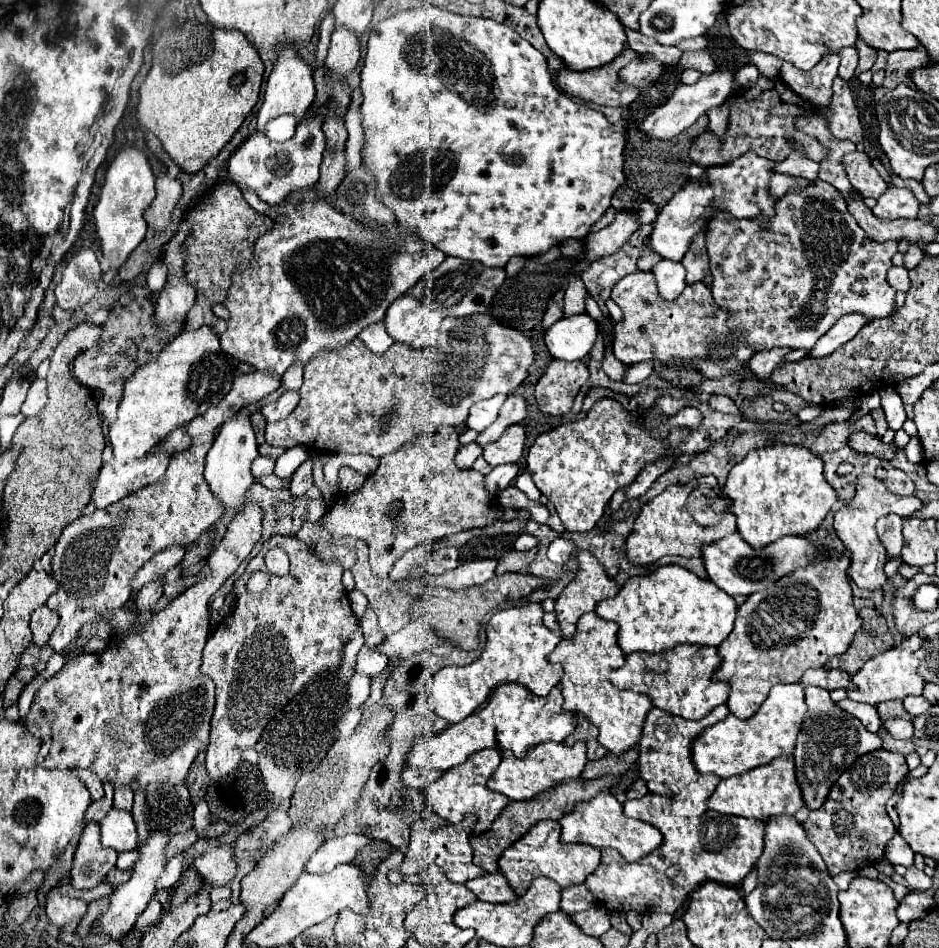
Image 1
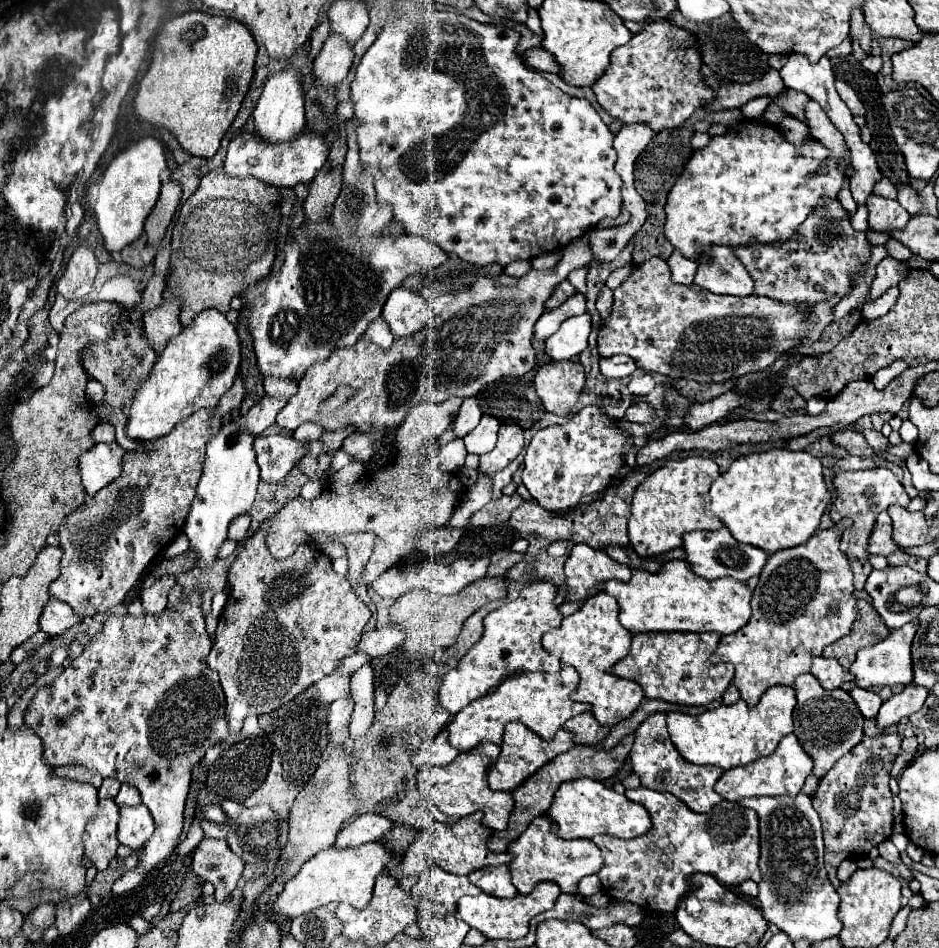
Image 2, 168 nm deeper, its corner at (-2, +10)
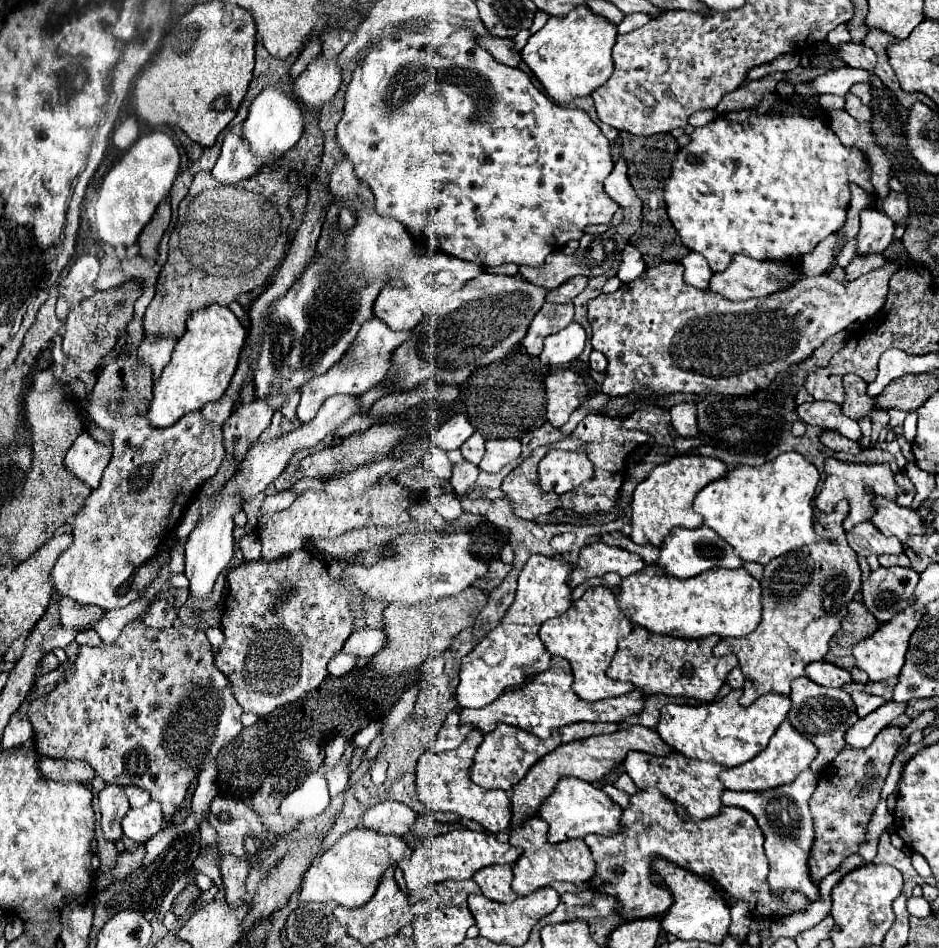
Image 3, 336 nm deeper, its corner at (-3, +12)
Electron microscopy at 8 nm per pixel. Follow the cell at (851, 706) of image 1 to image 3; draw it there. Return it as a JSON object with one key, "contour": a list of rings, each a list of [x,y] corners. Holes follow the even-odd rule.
{"contour":[[[853,691],[851,697],[853,697],[853,701],[855,701],[855,707],[857,707],[857,715],[859,715],[859,717],[869,715],[871,711],[879,709],[879,707],[885,703],[883,697],[869,695],[869,693],[863,693],[863,691]]]}

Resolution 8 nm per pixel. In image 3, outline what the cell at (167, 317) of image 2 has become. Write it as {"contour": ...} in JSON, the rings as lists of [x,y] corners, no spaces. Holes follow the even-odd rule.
{"contour":[[[143,337],[141,345],[139,345],[139,357],[145,365],[149,365],[153,369],[153,379],[157,379],[163,371],[163,367],[169,363],[171,359],[171,351],[175,345],[177,337]]]}

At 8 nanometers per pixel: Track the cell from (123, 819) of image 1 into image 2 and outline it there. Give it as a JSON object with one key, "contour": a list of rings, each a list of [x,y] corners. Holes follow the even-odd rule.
{"contour":[[[144,805],[136,807],[120,807],[120,823],[118,823],[118,841],[132,849],[140,849],[148,837],[154,833],[154,821],[150,811]]]}

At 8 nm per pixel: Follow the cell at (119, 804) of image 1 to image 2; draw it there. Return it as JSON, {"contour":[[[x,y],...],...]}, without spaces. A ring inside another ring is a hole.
{"contour":[[[126,783],[120,787],[120,791],[118,791],[118,795],[114,797],[114,801],[116,801],[118,805],[140,805],[140,803],[142,803],[138,789],[132,787],[132,785],[126,785]]]}

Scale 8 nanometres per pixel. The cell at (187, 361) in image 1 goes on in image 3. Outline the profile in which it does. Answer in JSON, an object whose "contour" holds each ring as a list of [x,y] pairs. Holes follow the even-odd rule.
{"contour":[[[209,305],[199,309],[187,321],[187,331],[175,343],[173,359],[153,385],[153,399],[147,411],[149,425],[171,427],[183,415],[203,409],[211,401],[217,401],[229,387],[229,381],[237,369],[245,337],[247,333],[243,325],[229,307]]]}

